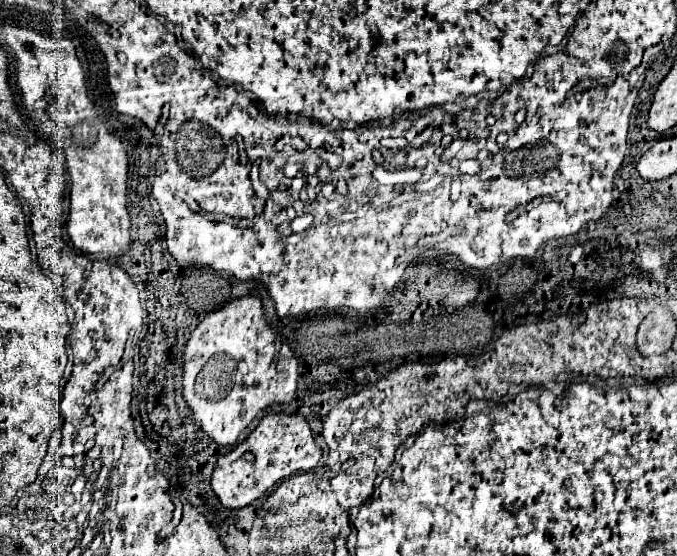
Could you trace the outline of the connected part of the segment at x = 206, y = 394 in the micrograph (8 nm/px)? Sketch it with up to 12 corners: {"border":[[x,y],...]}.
{"border":[[257,297],[205,315],[181,349],[183,399],[205,437],[235,445],[293,401],[287,342]]}

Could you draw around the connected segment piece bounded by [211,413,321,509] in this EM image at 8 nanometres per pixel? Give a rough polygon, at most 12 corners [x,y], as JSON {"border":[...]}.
{"border":[[269,413],[221,455],[211,487],[243,509],[321,449],[303,415]]}

